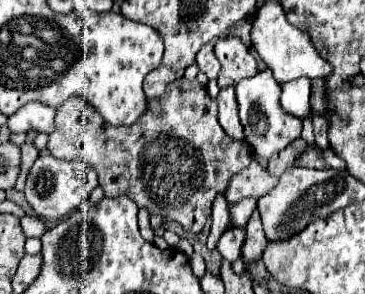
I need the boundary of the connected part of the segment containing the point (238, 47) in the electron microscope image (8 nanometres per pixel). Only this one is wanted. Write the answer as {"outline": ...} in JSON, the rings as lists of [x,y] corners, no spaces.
{"outline":[[[239,37],[219,39],[215,45],[215,55],[221,63],[219,87],[237,85],[245,77],[253,77],[257,73],[257,63],[249,53],[249,47]]]}

